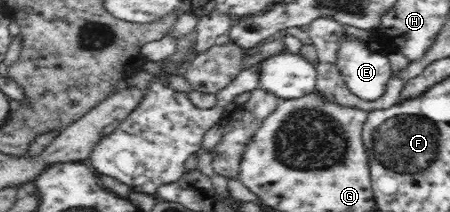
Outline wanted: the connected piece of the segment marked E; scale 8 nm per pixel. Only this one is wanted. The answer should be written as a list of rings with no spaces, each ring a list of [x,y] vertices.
[[[346,38],[339,43],[337,66],[346,87],[366,101],[382,97],[393,75],[386,54],[356,38]]]

